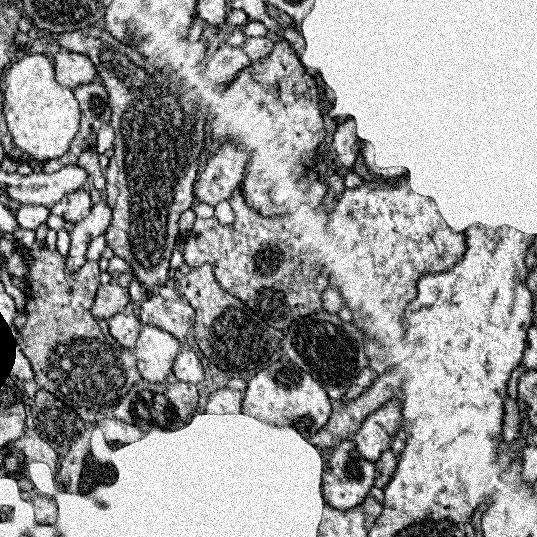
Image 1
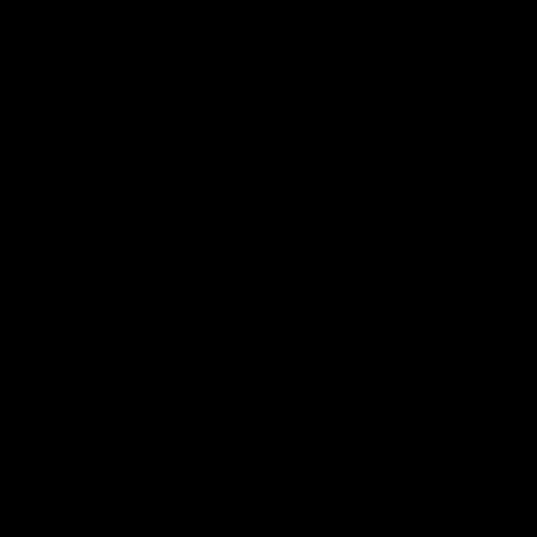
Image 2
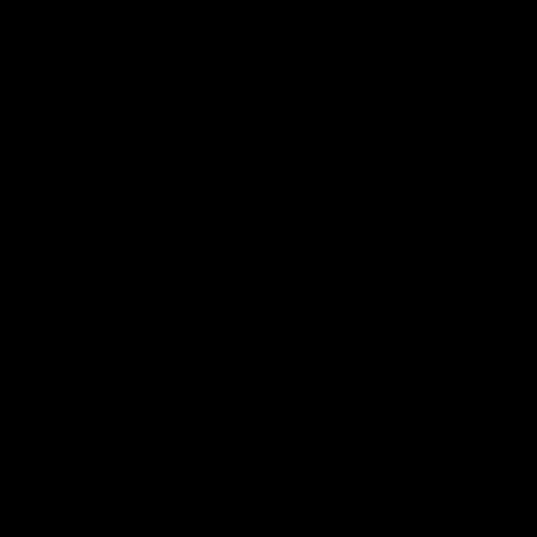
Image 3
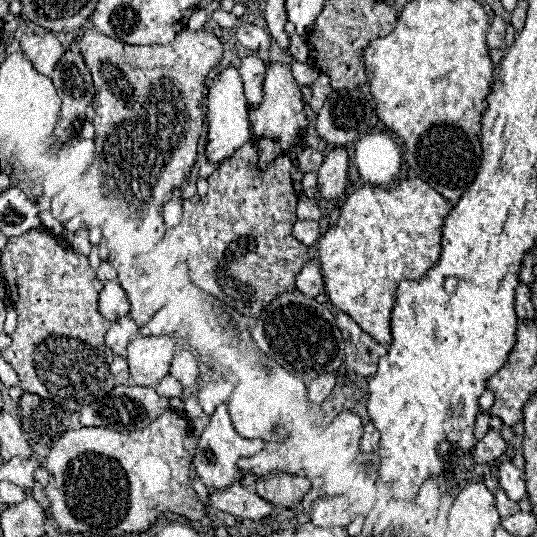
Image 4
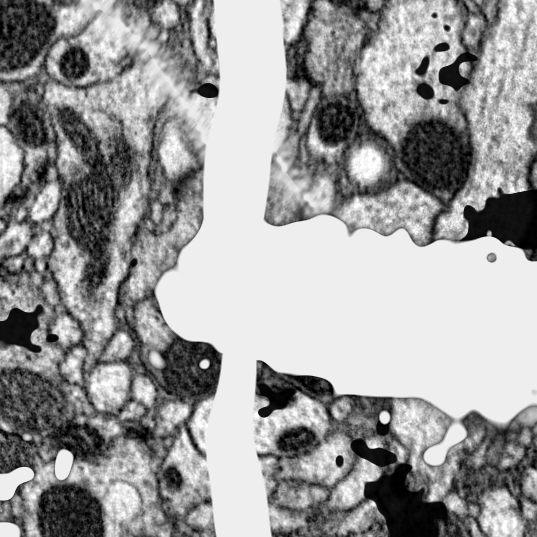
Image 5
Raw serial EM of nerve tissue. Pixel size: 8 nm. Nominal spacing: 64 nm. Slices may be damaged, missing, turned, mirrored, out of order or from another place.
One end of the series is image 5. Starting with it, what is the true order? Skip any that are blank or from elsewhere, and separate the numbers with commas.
5, 4, 1

